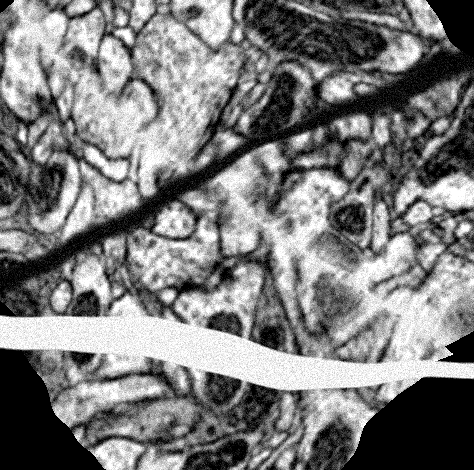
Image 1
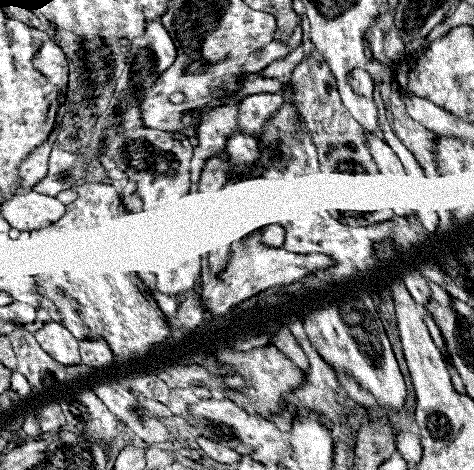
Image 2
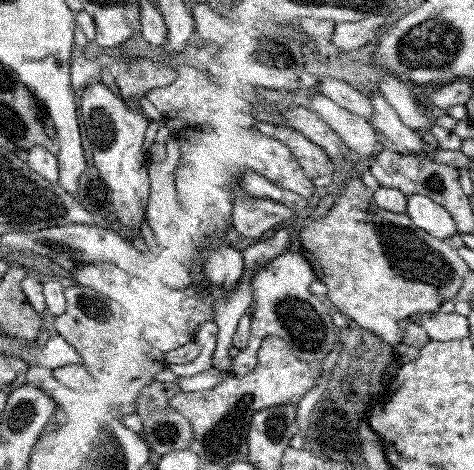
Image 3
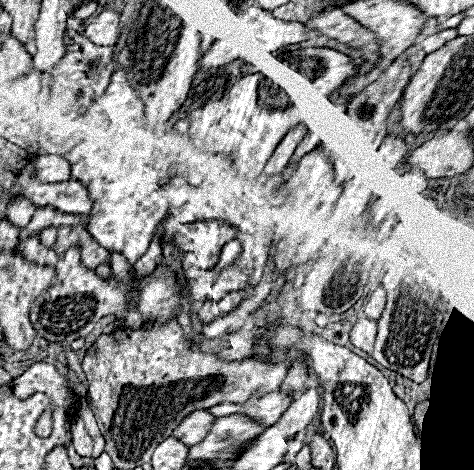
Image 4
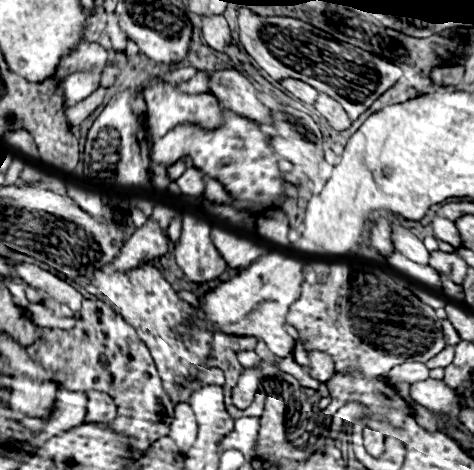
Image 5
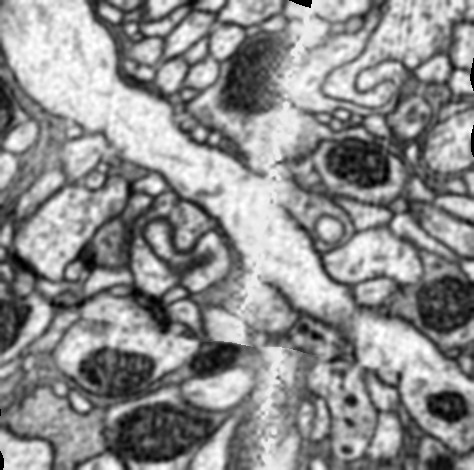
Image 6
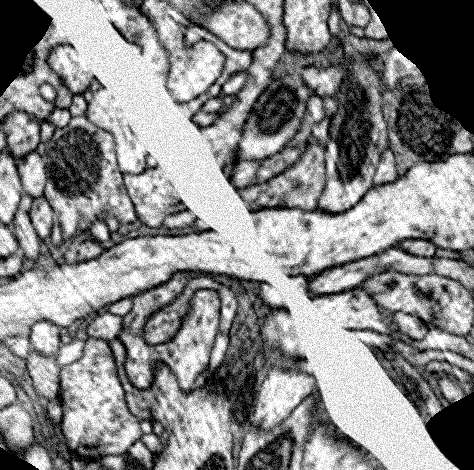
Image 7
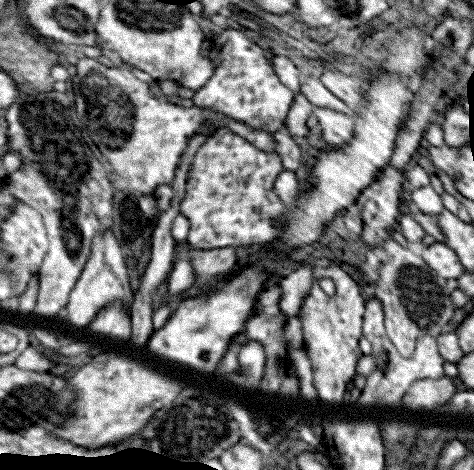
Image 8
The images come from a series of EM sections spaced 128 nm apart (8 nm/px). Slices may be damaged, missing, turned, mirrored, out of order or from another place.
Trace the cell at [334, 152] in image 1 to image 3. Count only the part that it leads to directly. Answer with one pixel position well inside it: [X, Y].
[177, 276]

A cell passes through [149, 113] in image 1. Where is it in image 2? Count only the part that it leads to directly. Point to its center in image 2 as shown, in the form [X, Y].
[98, 352]

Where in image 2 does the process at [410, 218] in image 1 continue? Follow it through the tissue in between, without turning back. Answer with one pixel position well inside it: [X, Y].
[363, 82]

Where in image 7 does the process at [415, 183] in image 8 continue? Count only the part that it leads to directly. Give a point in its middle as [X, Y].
[7, 266]

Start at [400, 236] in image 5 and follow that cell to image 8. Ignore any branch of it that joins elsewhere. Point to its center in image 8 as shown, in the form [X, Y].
[426, 200]

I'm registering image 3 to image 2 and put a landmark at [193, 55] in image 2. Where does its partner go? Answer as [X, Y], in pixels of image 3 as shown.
[232, 401]

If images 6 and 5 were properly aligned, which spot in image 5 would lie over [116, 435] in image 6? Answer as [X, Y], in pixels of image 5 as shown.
[43, 149]

